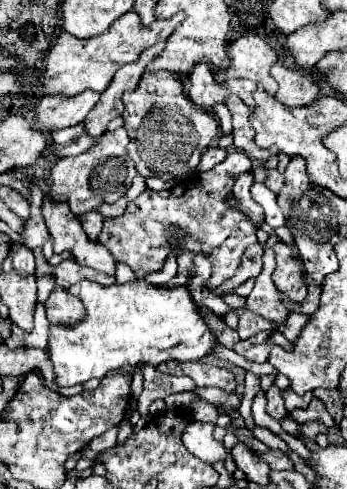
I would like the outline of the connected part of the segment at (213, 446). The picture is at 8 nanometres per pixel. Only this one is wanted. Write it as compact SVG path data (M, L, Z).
M192 421L184 433L182 433L182 441L188 447L188 451L192 455L196 455L202 461L208 461L210 465L224 461L228 451L224 447L222 441L216 441L214 435L214 425L212 423L202 423L202 421Z

